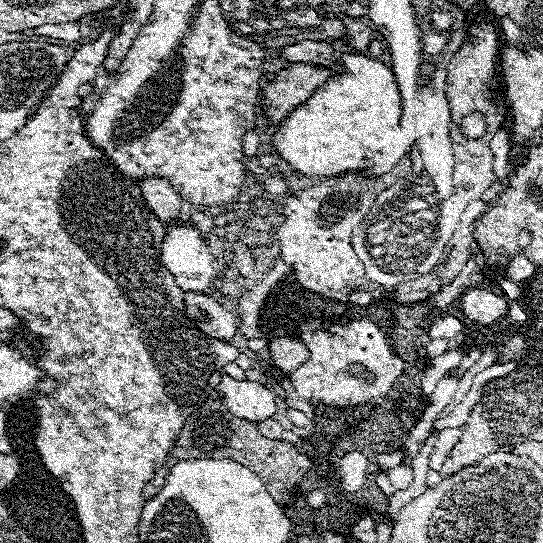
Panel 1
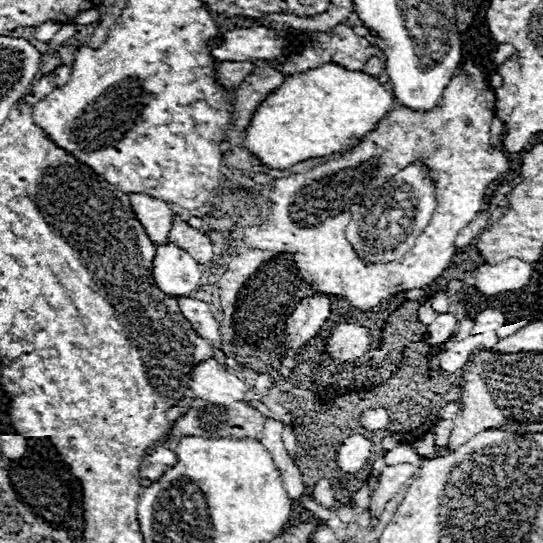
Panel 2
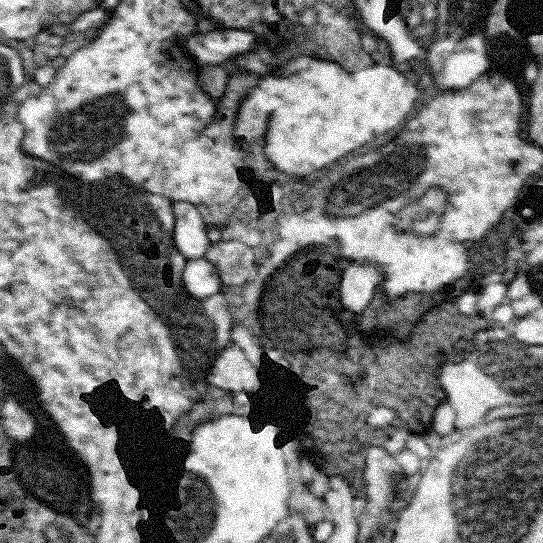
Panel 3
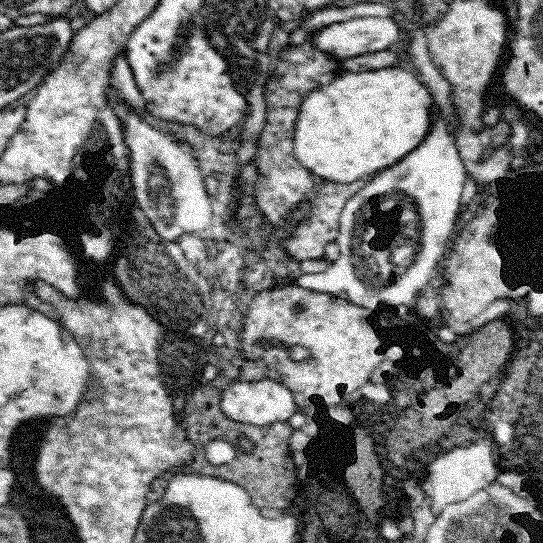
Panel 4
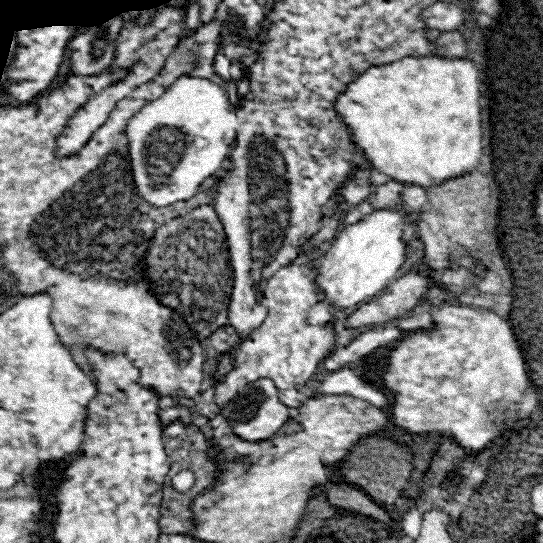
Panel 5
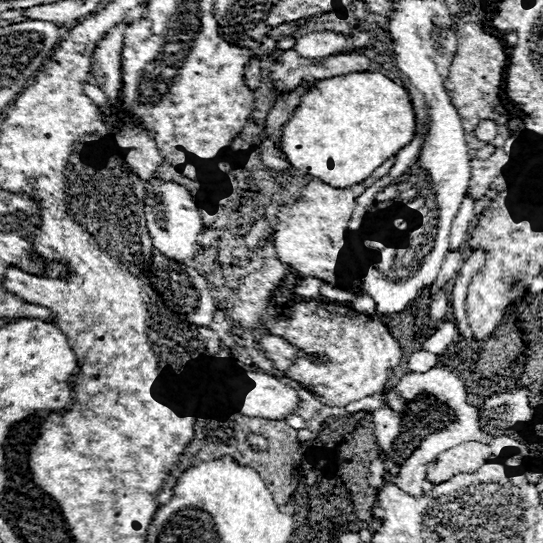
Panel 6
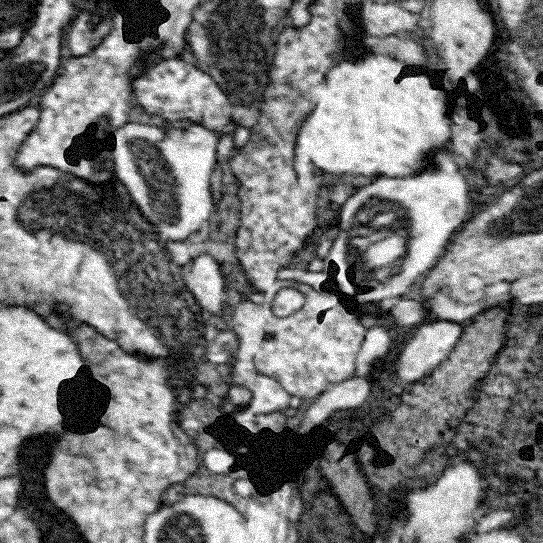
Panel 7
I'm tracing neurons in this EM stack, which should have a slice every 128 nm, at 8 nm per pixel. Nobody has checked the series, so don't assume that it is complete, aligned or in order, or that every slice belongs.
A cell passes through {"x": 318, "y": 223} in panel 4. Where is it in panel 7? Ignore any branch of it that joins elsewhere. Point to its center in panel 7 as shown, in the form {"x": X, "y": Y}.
{"x": 339, "y": 194}

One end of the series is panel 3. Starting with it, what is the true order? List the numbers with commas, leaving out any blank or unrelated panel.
3, 2, 1, 6, 4, 7, 5

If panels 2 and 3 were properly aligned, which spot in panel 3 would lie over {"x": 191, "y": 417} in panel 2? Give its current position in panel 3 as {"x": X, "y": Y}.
{"x": 197, "y": 415}

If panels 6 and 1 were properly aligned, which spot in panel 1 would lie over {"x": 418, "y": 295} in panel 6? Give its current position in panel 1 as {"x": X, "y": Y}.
{"x": 413, "y": 298}

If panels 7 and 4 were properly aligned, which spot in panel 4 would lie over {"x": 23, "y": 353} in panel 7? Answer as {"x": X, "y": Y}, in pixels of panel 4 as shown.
{"x": 32, "y": 341}

